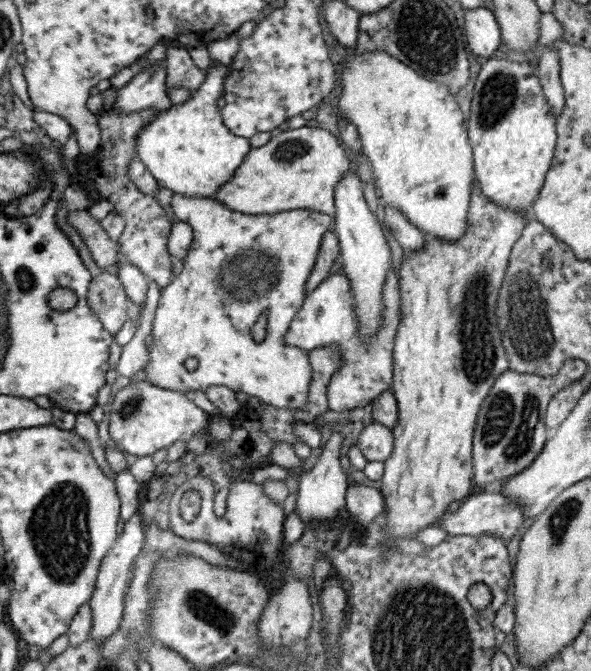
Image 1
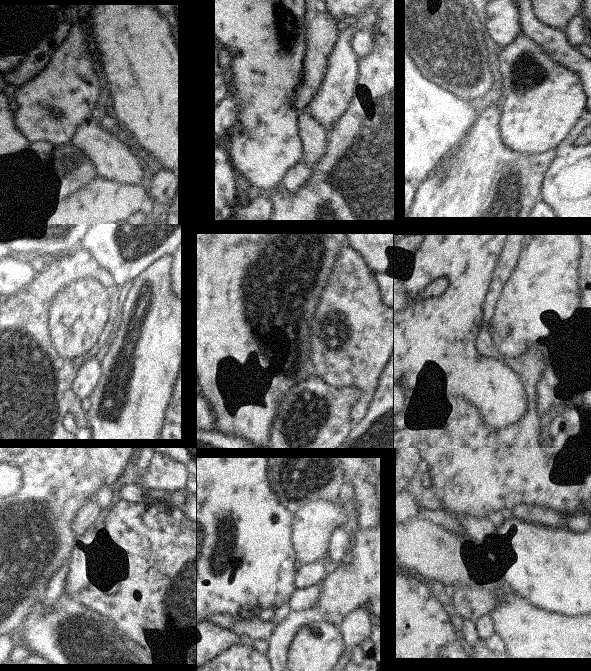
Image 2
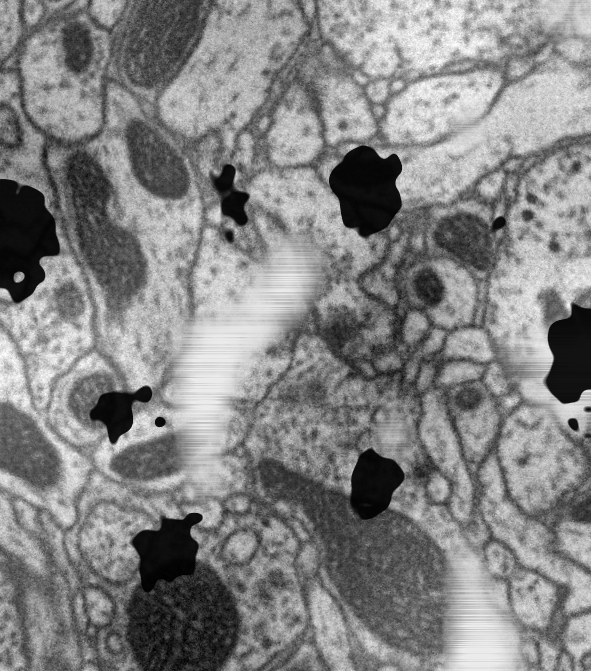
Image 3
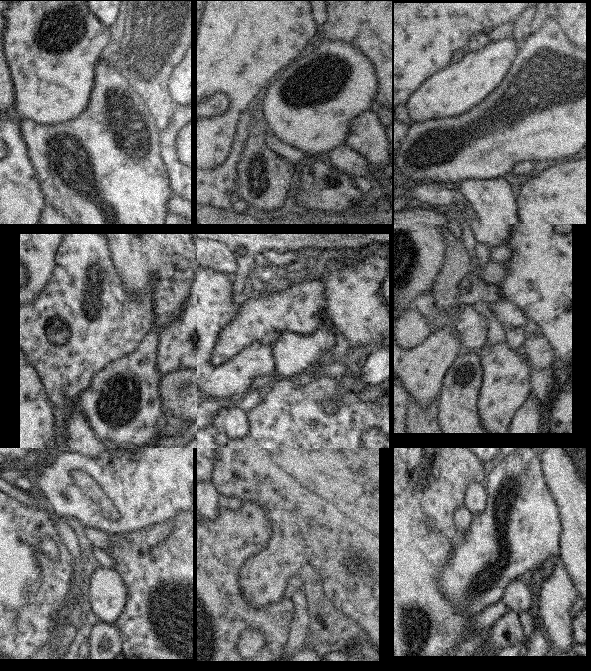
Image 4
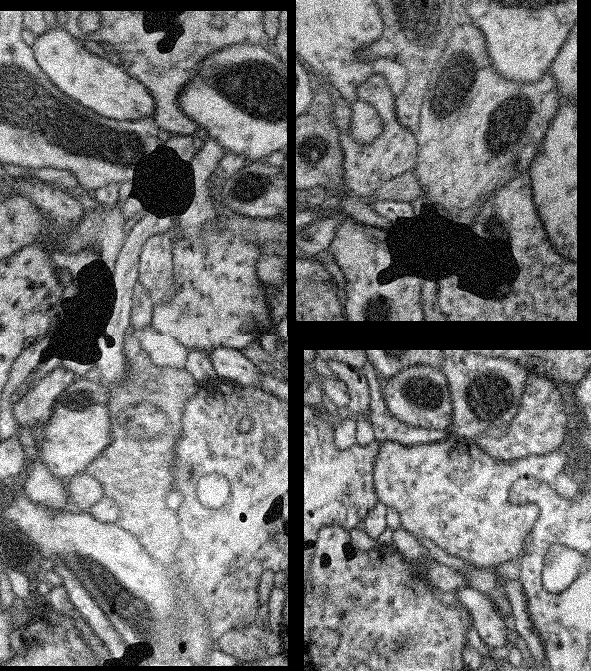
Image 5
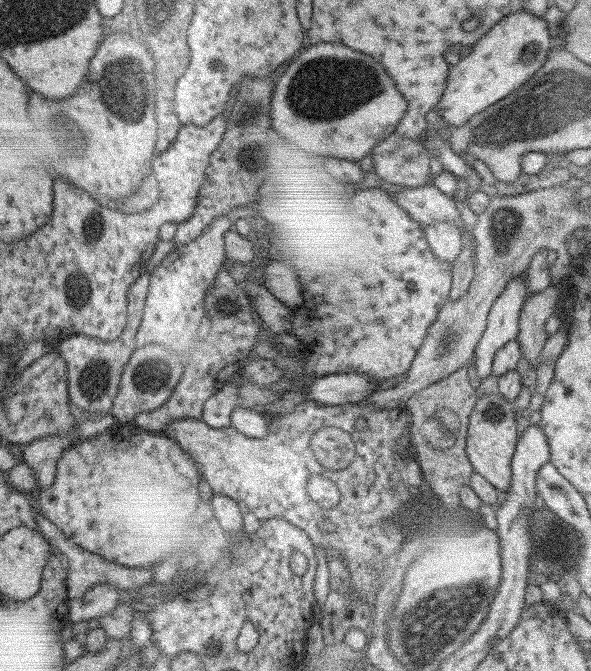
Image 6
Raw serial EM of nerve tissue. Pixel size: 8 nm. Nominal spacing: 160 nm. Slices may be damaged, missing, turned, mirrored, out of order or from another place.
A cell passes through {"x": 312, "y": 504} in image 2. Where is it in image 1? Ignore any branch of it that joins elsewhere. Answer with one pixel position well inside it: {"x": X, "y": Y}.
{"x": 106, "y": 298}

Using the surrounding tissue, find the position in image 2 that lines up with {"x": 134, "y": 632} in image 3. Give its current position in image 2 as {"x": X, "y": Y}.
{"x": 46, "y": 404}

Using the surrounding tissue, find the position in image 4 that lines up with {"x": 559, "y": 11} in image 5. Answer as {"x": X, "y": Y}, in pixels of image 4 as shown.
{"x": 20, "y": 53}

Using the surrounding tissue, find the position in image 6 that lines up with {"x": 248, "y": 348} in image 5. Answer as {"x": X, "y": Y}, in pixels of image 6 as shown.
{"x": 351, "y": 363}

